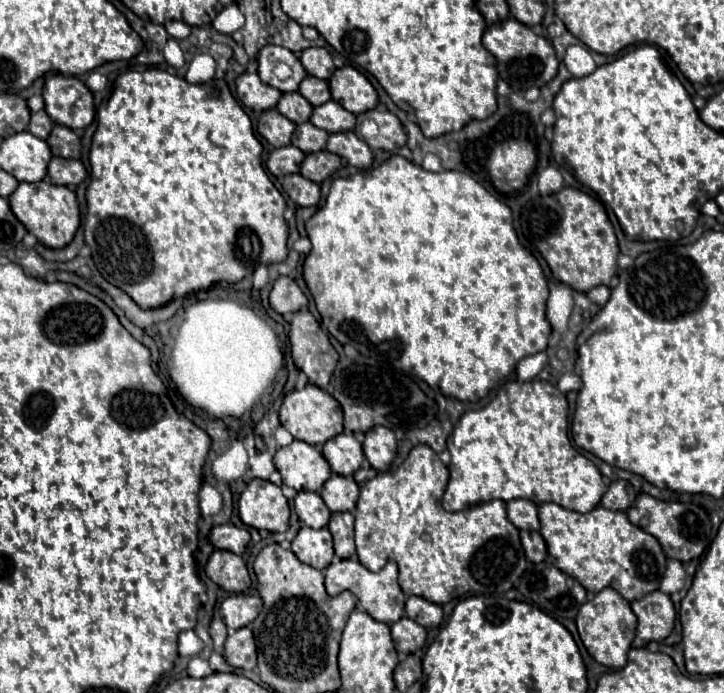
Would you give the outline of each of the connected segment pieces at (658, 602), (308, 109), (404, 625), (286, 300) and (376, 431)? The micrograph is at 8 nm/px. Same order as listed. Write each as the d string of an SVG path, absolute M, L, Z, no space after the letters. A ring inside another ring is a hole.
M656 590L650 596L632 602L632 610L638 616L638 630L634 638L634 646L642 648L650 640L664 640L676 620L676 610L668 594Z
M288 92L280 98L278 102L278 112L284 114L288 120L292 120L294 124L302 124L302 122L308 122L314 106L298 92Z
M408 616L400 618L390 628L392 628L394 646L398 652L412 654L426 644L426 630L420 624L416 624L414 620L410 620Z
M280 276L270 292L270 306L278 314L286 314L286 312L298 312L300 308L306 308L308 300L294 280L290 280L288 276Z
M374 426L372 430L368 430L364 438L364 454L372 468L376 468L378 472L386 472L396 454L394 432L386 426Z

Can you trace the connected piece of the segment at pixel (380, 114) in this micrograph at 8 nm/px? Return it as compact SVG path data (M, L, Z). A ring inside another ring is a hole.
M383 106L357 116L355 133L372 150L398 150L406 144L406 132L392 112Z

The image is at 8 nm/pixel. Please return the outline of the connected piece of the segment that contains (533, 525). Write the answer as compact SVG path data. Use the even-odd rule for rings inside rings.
M510 500L508 502L508 518L520 530L540 530L538 522L538 504L532 500Z

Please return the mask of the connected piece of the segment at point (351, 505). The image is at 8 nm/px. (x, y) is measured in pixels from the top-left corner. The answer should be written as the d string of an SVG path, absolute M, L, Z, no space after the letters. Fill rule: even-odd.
M332 474L322 486L320 496L332 512L352 512L356 508L358 492L360 488L352 476Z

